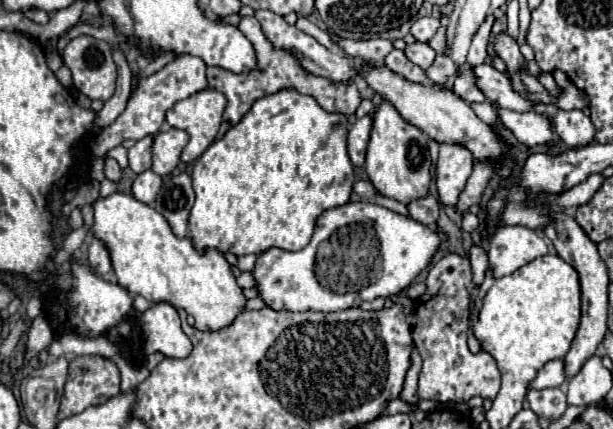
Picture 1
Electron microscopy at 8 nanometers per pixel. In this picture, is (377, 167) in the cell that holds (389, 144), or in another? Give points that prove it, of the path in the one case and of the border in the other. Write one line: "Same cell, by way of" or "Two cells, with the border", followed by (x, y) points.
Same cell, by way of (378, 153)

